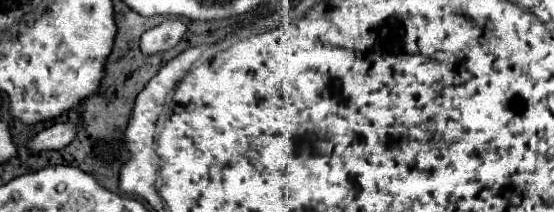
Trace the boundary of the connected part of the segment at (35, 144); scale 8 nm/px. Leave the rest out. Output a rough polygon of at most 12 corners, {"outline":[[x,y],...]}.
{"outline":[[54,123],[32,137],[32,153],[64,149],[74,139],[76,127]]}

